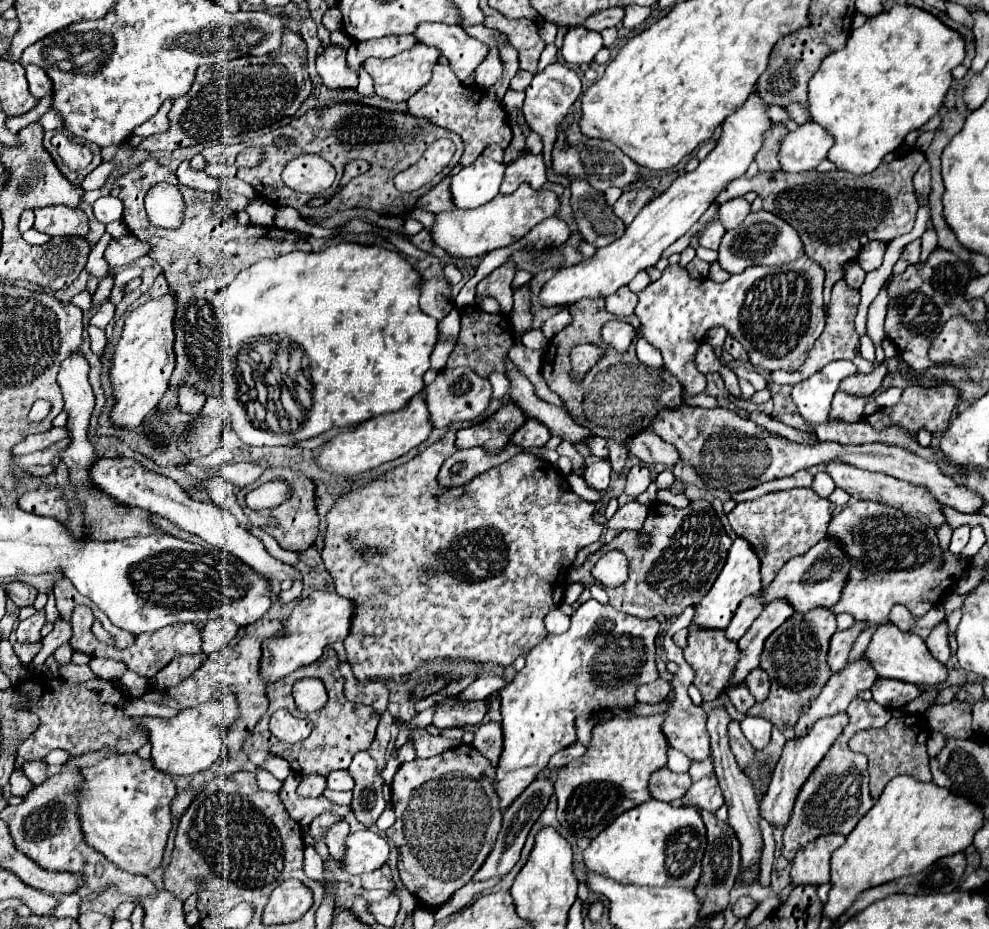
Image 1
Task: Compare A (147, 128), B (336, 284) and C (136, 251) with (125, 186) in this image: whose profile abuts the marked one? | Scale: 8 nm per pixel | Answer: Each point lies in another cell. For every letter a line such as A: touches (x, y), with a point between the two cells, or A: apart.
A: apart
B: touches (271, 258)
C: touches (143, 241)

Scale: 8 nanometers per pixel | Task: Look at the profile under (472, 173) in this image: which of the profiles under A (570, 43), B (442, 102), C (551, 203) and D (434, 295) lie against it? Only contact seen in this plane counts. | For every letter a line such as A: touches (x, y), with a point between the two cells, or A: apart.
A: apart
B: touches (473, 161)
C: touches (478, 206)
D: apart

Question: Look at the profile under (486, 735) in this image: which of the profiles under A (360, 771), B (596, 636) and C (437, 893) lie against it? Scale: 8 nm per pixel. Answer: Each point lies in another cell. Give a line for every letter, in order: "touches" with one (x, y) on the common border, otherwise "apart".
A: apart
B: touches (502, 746)
C: touches (484, 756)

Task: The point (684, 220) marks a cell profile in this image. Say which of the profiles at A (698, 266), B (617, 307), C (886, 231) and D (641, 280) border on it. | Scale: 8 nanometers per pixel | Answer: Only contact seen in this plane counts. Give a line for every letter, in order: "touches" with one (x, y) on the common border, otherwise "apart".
A: apart
B: touches (617, 290)
C: touches (726, 185)
D: touches (636, 274)

